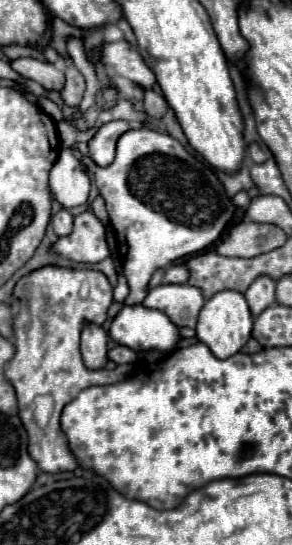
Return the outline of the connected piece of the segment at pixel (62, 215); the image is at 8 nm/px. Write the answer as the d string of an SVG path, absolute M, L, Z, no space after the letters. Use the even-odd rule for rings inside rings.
M61 209L57 215L53 215L51 223L53 223L53 229L55 229L55 233L59 237L65 237L65 235L69 235L73 231L73 217L71 217L71 213L67 209Z

